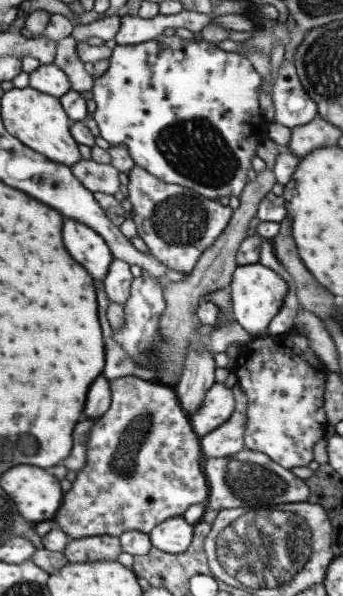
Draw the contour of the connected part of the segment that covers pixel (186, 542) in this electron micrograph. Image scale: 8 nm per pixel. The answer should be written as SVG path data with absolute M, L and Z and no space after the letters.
M172 517L160 523L152 532L149 533L151 545L166 553L177 554L186 551L191 544L195 527L184 520L184 517Z

